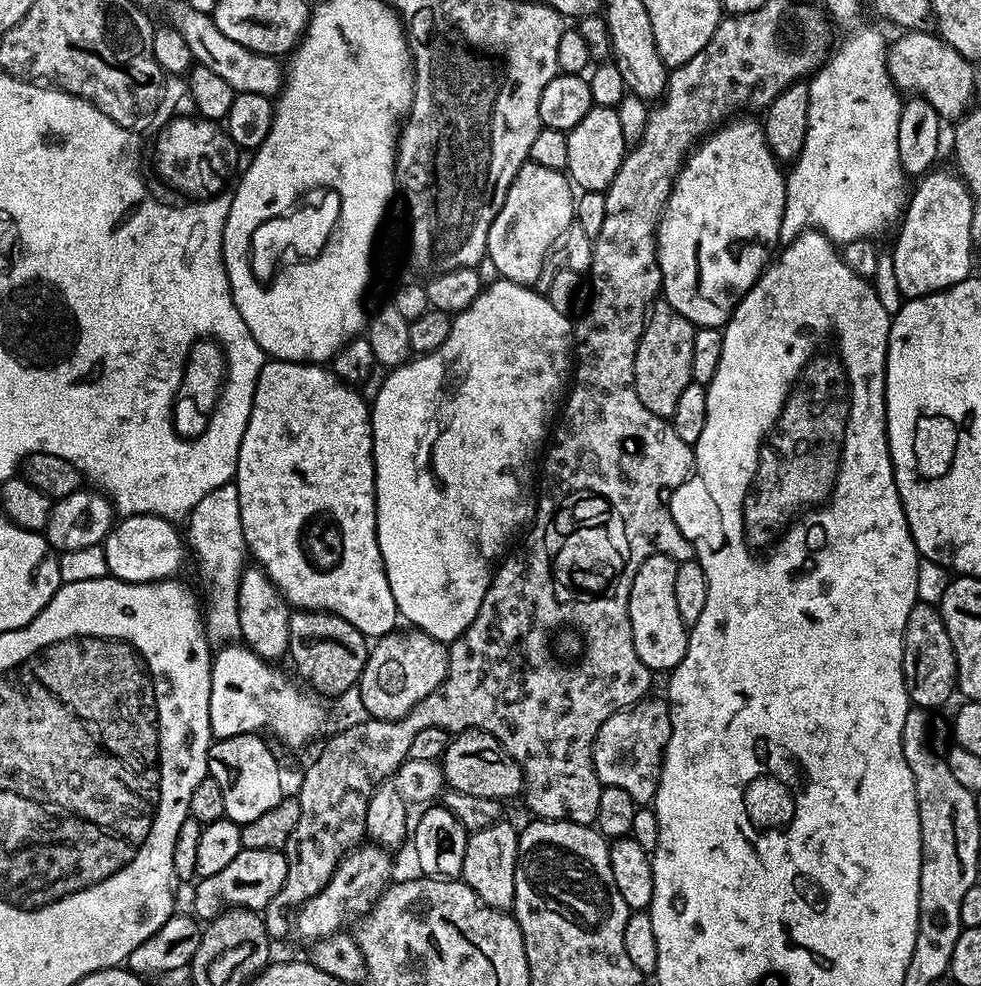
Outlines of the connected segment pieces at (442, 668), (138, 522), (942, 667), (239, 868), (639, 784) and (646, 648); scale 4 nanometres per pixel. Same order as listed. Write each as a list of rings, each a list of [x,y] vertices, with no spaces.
[[[408,626],[405,629],[405,632],[393,630],[386,633],[369,647],[359,688],[362,703],[371,719],[400,720],[418,702],[437,691],[448,673],[449,645],[419,628]]]
[[[160,516],[123,517],[108,533],[108,539],[102,545],[107,571],[115,579],[131,584],[148,584],[151,580],[164,580],[176,574],[180,568],[180,544],[182,548],[182,536],[180,532],[176,533],[176,528],[173,521],[164,520]]]
[[[918,602],[906,618],[904,631],[904,681],[909,701],[925,710],[940,708],[956,688],[956,655],[950,642],[950,634],[940,617],[939,607]]]
[[[241,848],[238,858],[230,862],[218,874],[199,877],[195,881],[196,893],[192,896],[192,908],[196,920],[207,922],[222,911],[222,906],[230,908],[251,908],[264,910],[270,898],[282,890],[282,882],[286,882],[288,860],[283,851],[250,850]]]
[[[652,699],[639,700],[606,718],[592,743],[592,761],[601,785],[626,790],[637,806],[651,805],[656,799],[660,767],[664,764],[664,751],[672,729],[667,699]]]
[[[655,555],[646,558],[634,574],[634,582],[630,586],[630,626],[634,638],[634,650],[638,650],[638,658],[653,673],[667,673],[682,662],[688,645],[689,629],[684,619],[678,614],[678,605],[674,599],[674,576],[677,561],[670,556]]]

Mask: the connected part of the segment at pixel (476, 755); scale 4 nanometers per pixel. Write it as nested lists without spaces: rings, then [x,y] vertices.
[[[478,728],[457,732],[449,739],[442,757],[442,767],[447,787],[454,792],[504,802],[507,796],[519,797],[524,791],[524,771],[516,759],[490,733],[481,732]]]

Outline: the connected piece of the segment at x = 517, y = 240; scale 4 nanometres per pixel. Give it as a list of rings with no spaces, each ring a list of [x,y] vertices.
[[[525,162],[511,177],[503,196],[490,226],[487,259],[492,259],[497,277],[515,284],[535,285],[539,274],[546,269],[550,253],[559,245],[564,233],[573,227],[574,185],[561,169]]]

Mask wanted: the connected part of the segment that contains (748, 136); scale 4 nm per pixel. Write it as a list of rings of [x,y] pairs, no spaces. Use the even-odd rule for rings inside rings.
[[[752,120],[746,121],[745,124],[732,123],[736,122],[728,122],[717,127],[684,161],[684,167],[676,175],[676,185],[672,187],[672,193],[668,199],[668,204],[664,207],[664,215],[660,218],[660,227],[656,233],[656,259],[660,262],[660,273],[664,279],[662,285],[663,299],[697,328],[723,329],[727,325],[732,318],[732,313],[736,311],[737,304],[756,285],[756,281],[763,276],[765,268],[770,263],[768,248],[764,244],[774,243],[776,235],[784,228],[786,176],[783,171],[780,173],[781,165],[768,148],[768,139],[764,136],[763,127],[757,121],[755,124]]]

